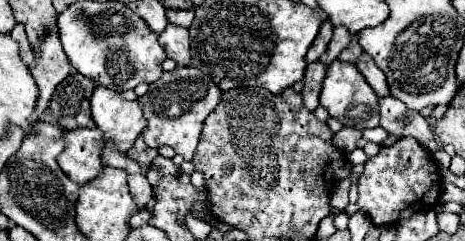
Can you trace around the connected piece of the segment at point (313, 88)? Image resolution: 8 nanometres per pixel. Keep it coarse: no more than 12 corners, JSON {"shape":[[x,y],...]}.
{"shape":[[313,62],[305,70],[301,96],[311,112],[319,106],[327,64]]}

